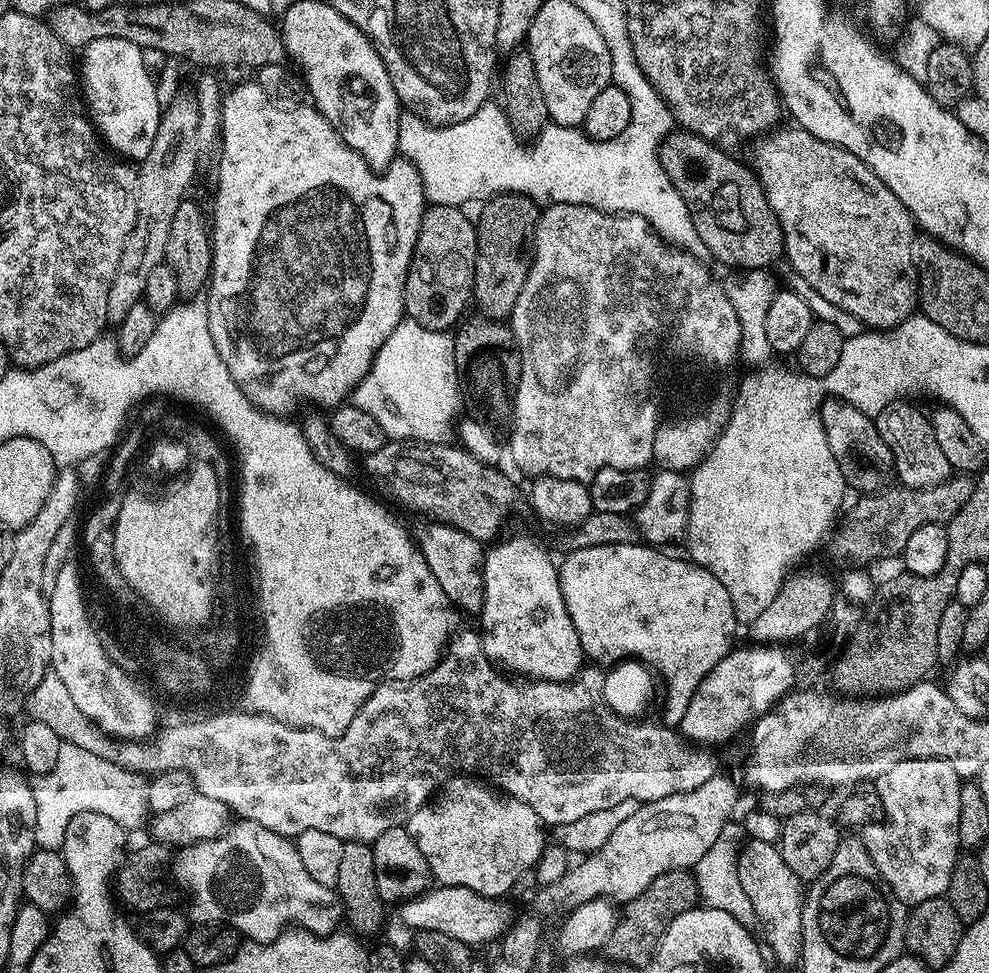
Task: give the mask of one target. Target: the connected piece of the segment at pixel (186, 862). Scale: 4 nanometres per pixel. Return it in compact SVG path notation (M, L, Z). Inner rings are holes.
M237 819L219 836L189 844L175 855L170 872L188 895L186 912L197 925L227 924L249 941L269 944L289 926L299 926L324 938L334 924L341 923L340 897L310 878L295 843L254 822Z

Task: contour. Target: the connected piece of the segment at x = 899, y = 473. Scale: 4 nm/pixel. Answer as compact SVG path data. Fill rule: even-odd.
M897 402L888 404L875 417L878 434L886 442L886 446L892 455L892 467L894 476L903 487L929 488L946 482L954 470L950 462L946 462L941 448L938 446L938 438L934 438L931 419L923 416L912 402Z

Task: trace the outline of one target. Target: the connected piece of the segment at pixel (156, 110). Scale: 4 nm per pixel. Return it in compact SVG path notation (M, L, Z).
M98 38L98 42L90 42L82 49L81 56L84 57L78 60L78 76L82 81L82 96L103 143L125 161L144 160L150 154L150 146L154 146L154 134L158 134L162 102L156 93L157 81L142 62L141 48L134 42L126 42L126 38Z

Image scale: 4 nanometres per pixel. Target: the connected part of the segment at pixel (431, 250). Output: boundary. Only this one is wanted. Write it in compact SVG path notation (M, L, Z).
M433 204L425 207L424 210L424 217L420 223L418 238L406 274L404 310L407 319L416 320L427 328L451 329L465 315L464 307L472 300L474 262L476 261L476 225L473 217L468 217L464 212L467 211L463 207L454 204L450 206Z

